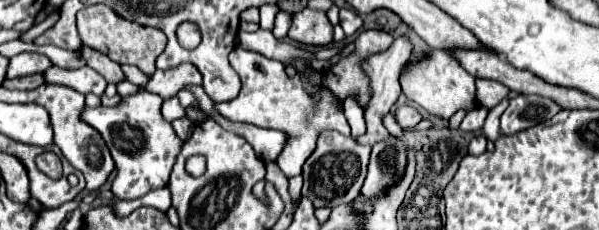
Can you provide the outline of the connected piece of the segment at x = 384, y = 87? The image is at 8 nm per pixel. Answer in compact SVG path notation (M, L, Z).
M397 37L391 47L387 51L379 51L373 55L367 55L361 61L361 69L363 73L369 77L369 91L371 91L371 99L365 105L365 123L367 123L367 131L363 135L357 137L357 141L361 145L375 145L377 141L385 141L389 137L389 131L383 125L383 117L391 111L391 107L395 105L397 97L401 95L401 85L399 85L399 71L401 65L411 57L413 53L413 43L407 37Z

